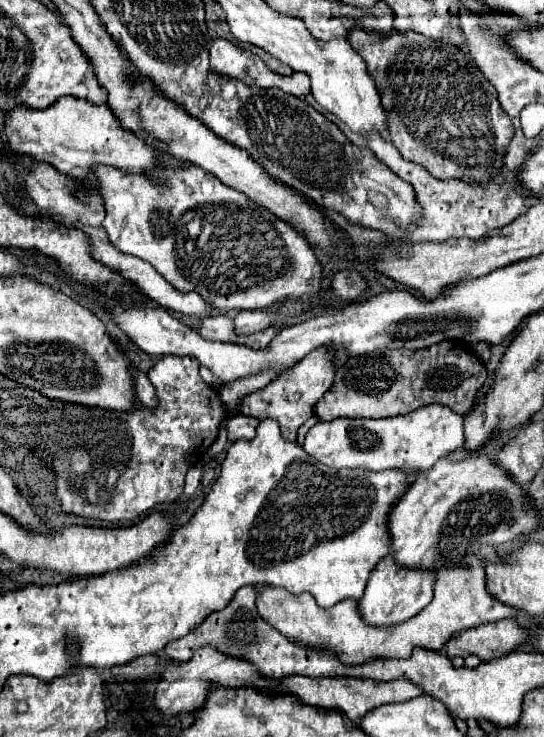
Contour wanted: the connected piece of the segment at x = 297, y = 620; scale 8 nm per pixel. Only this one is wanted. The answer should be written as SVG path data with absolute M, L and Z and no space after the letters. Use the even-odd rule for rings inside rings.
M484 547L476 555L468 555L464 563L456 563L456 567L448 567L448 571L440 571L434 599L430 601L416 619L408 619L400 627L368 627L364 619L360 619L360 611L356 611L356 599L344 599L330 609L318 607L316 599L310 593L288 593L282 587L264 587L256 593L256 609L274 629L278 629L284 637L300 643L302 647L316 647L318 651L332 651L342 663L360 665L368 659L404 659L412 655L414 647L426 647L440 651L448 639L462 629L476 627L480 623L498 621L504 617L514 617L516 609L496 601L486 591L486 573L484 563L494 561L494 547Z

